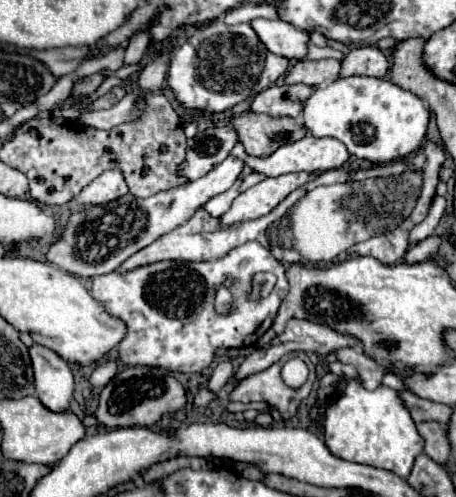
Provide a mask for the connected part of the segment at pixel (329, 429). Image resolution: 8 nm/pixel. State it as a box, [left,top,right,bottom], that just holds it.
[324,379,424,479]

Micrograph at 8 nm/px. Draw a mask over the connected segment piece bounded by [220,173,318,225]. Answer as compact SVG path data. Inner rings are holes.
M290 173L276 179L264 179L258 185L240 193L232 207L220 217L224 225L234 225L240 221L258 219L270 213L278 203L282 203L294 189L302 187L304 183L316 179L316 173Z

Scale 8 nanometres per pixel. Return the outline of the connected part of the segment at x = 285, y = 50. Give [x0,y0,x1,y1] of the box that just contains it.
[252,19,310,61]

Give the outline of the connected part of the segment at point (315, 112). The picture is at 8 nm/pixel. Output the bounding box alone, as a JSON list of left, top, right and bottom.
[302,77,430,165]

